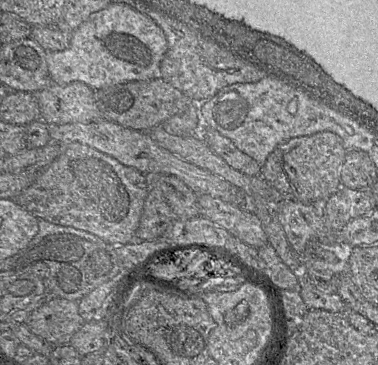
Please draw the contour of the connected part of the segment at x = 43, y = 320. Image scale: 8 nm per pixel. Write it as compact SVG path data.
M49 297L27 318L26 325L52 346L69 344L84 320L78 311L78 301Z

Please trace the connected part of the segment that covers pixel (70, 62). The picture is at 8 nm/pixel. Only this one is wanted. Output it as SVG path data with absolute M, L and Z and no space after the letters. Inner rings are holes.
M110 3L72 32L65 50L45 52L45 59L52 83L63 86L81 82L97 90L160 77L160 64L166 51L164 33L151 18L128 5Z

